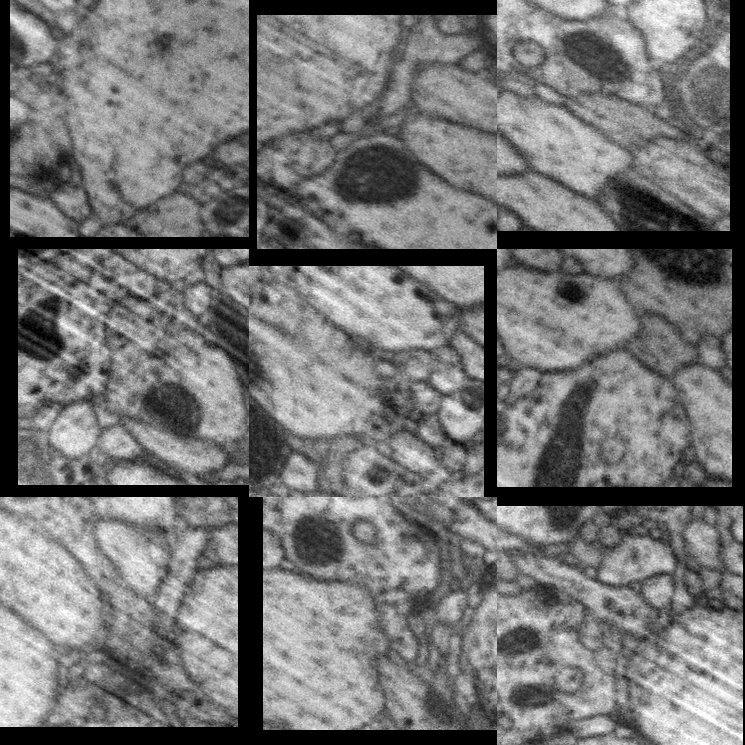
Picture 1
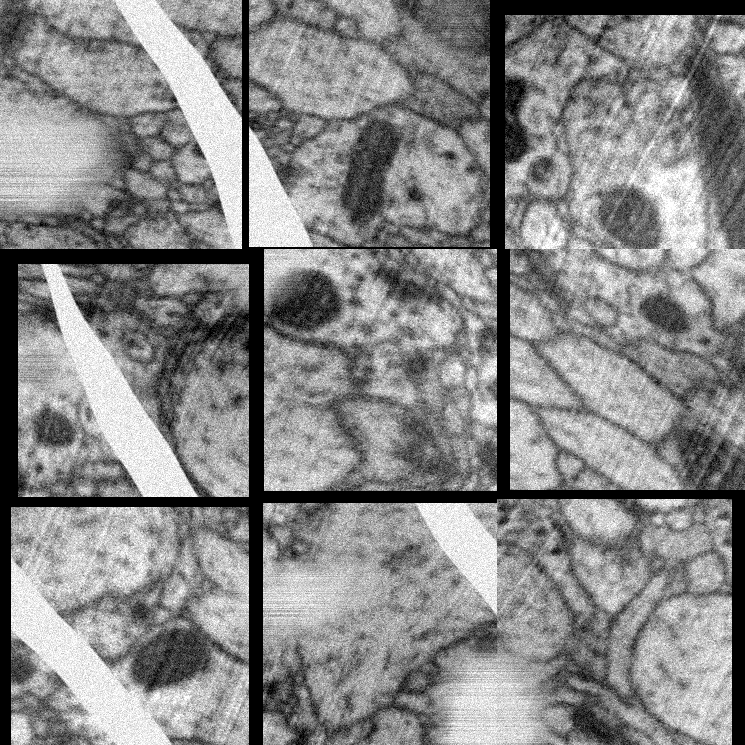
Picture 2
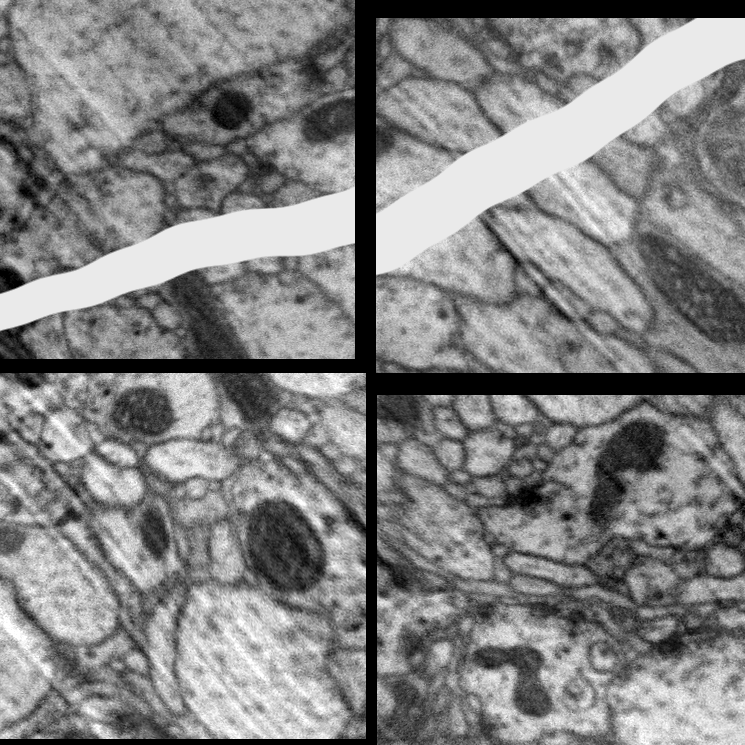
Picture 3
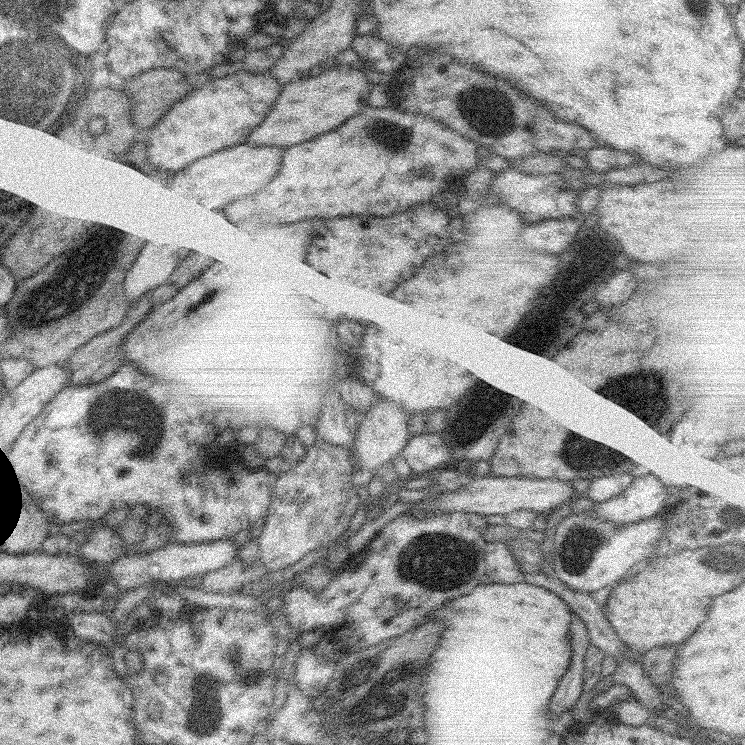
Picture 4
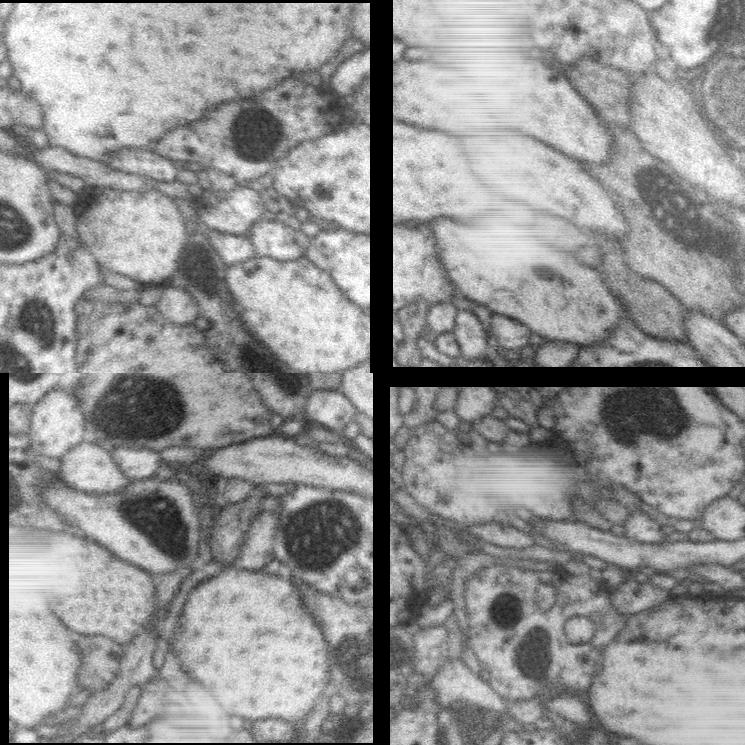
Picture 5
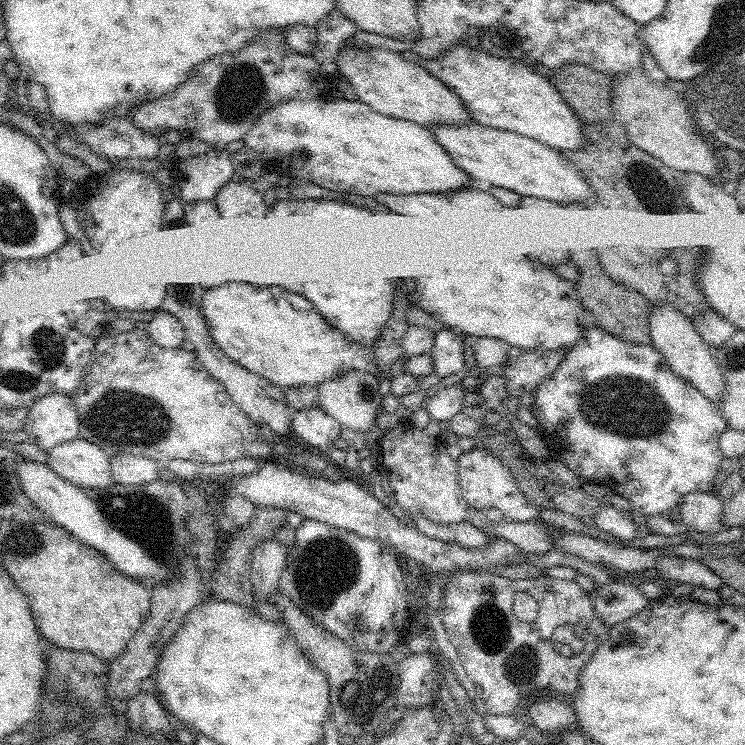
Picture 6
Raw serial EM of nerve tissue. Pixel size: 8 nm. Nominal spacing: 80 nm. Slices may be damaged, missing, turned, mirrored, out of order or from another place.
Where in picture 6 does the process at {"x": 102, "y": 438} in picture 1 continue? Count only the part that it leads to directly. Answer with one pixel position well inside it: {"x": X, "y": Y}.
{"x": 129, "y": 469}

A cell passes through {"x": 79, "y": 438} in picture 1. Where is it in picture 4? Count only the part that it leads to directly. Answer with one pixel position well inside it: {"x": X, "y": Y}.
{"x": 699, "y": 434}

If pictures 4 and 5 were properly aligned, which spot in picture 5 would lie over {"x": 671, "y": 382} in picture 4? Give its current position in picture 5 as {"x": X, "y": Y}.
{"x": 107, "y": 392}

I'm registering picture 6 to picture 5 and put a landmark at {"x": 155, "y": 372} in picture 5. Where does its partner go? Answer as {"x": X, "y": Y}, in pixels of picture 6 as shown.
{"x": 156, "y": 387}

